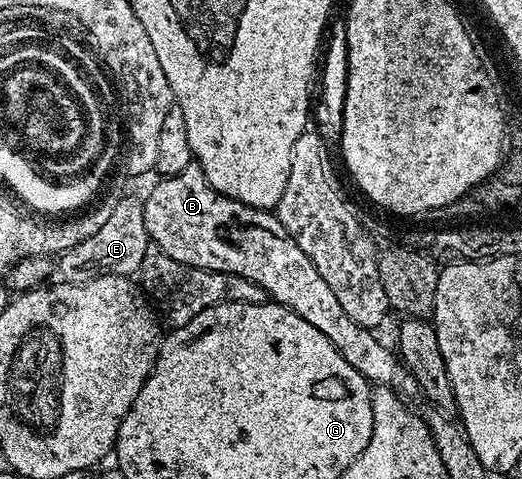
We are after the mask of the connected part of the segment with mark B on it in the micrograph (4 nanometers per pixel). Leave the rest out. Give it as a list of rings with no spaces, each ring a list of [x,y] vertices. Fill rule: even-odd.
[[[198,165],[159,179],[160,183],[143,199],[146,232],[163,254],[178,260],[185,268],[213,270],[215,274],[233,274],[254,283],[271,301],[298,312],[306,324],[314,324],[338,352],[373,387],[394,391],[405,400],[421,397],[414,376],[400,361],[391,345],[383,346],[373,331],[354,324],[346,316],[330,284],[322,280],[318,268],[294,244],[290,232],[282,228],[272,210],[259,210],[217,192]]]

